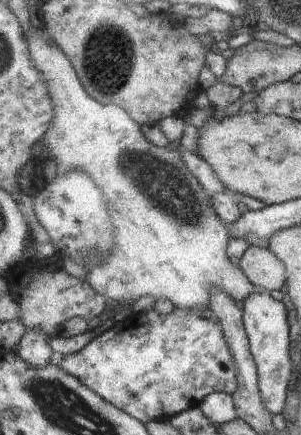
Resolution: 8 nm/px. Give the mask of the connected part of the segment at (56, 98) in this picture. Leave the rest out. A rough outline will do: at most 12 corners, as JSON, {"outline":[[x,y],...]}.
{"outline":[[27,35],[56,116],[38,145],[100,185],[115,231],[88,284],[210,309],[260,287],[177,148],[91,97]]}

